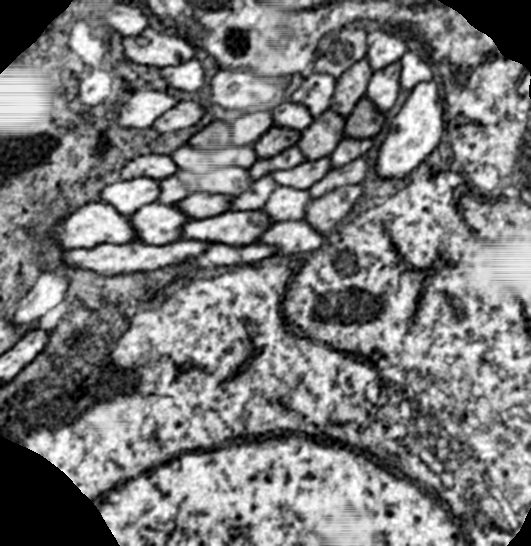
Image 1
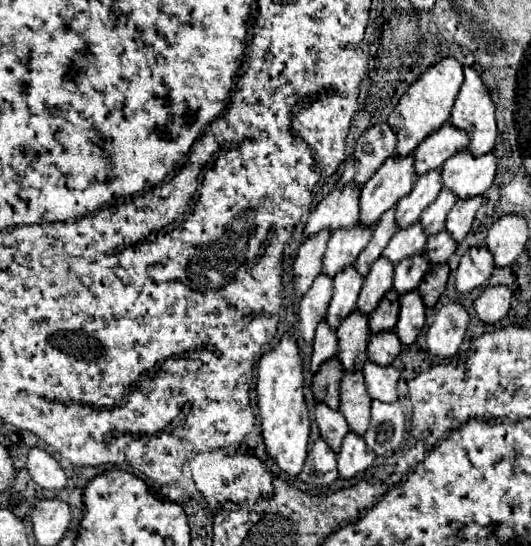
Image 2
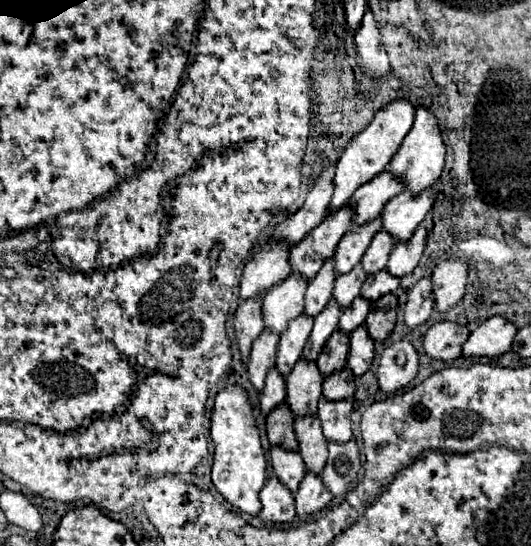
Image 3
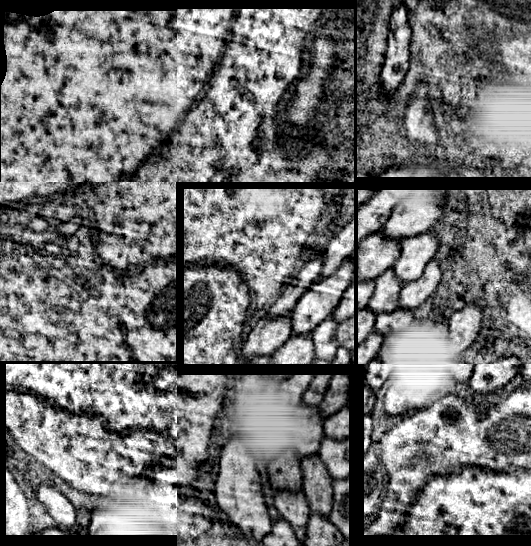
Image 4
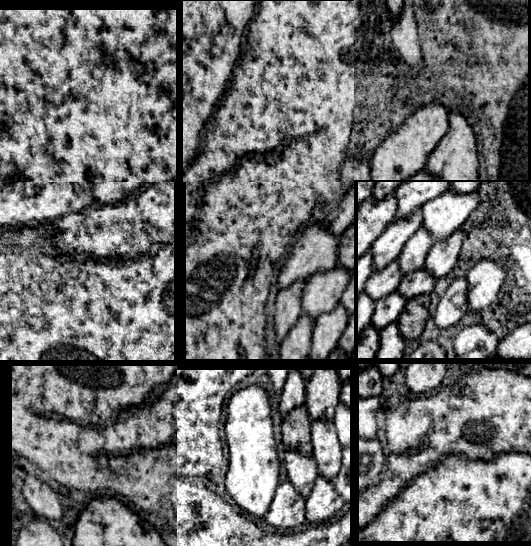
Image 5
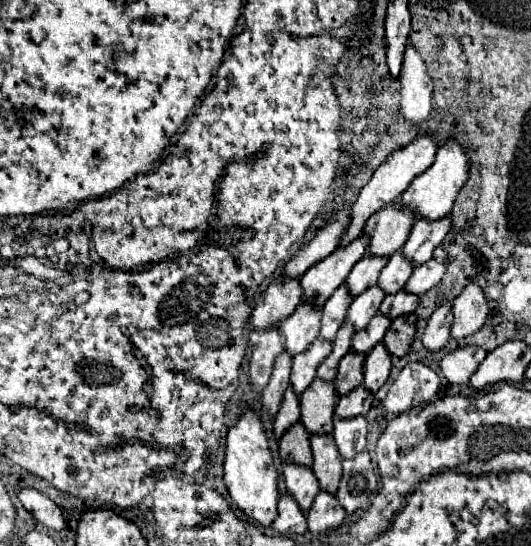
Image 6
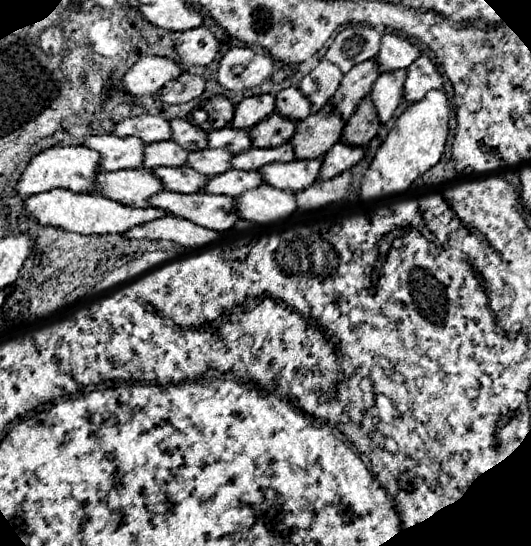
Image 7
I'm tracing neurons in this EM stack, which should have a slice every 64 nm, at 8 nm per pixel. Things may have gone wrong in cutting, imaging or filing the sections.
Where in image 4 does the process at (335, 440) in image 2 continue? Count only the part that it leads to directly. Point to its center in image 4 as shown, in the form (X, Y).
(293, 507)

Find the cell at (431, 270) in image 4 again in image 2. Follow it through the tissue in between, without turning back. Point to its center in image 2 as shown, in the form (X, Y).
(460, 220)

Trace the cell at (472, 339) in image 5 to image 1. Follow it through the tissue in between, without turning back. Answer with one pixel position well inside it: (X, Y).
(187, 76)

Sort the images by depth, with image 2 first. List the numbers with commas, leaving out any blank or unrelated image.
2, 5, 3, 7, 6, 1, 4

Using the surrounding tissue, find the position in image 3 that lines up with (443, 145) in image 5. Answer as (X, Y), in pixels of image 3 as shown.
(412, 134)

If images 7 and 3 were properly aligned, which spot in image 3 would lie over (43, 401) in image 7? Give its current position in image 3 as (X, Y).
(206, 4)

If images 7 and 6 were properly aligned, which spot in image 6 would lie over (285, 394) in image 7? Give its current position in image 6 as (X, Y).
(109, 201)

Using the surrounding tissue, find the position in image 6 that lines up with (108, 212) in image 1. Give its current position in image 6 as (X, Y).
(424, 215)

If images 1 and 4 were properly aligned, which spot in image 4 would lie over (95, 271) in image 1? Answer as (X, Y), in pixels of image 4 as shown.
(397, 156)

